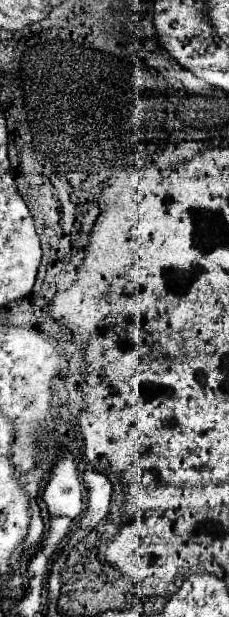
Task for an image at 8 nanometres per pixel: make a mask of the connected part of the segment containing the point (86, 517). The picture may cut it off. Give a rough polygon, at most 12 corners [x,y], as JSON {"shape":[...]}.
{"shape":[[83,474],[89,502],[63,550],[71,550],[109,512],[111,482]]}

